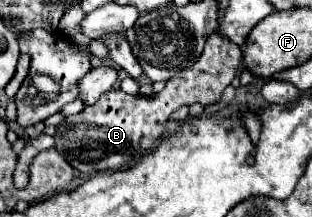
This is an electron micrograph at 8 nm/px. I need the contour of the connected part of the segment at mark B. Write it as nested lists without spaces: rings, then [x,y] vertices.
[[[211,33],[203,55],[191,69],[177,73],[167,81],[165,89],[155,97],[143,95],[127,95],[119,87],[113,87],[101,99],[85,107],[81,113],[65,117],[57,125],[55,133],[55,149],[83,175],[93,175],[109,169],[121,169],[127,163],[133,163],[143,153],[153,149],[153,145],[161,139],[165,131],[165,123],[173,111],[183,105],[213,105],[221,99],[223,89],[235,79],[237,69],[241,65],[241,49],[229,39],[221,39],[221,35]]]

